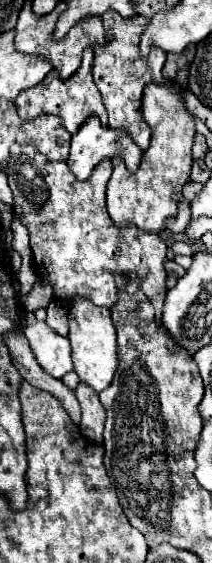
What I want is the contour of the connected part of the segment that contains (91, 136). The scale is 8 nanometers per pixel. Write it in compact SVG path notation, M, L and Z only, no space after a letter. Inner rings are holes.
M90 116L86 120L86 124L82 124L76 134L72 134L68 166L78 180L86 180L98 162L102 162L104 158L114 158L114 156L122 156L126 162L126 168L130 172L136 172L136 168L140 166L140 160L142 160L142 150L140 150L140 146L136 146L136 142L132 140L132 136L128 132L118 130L118 128L104 128L100 124L98 116Z

